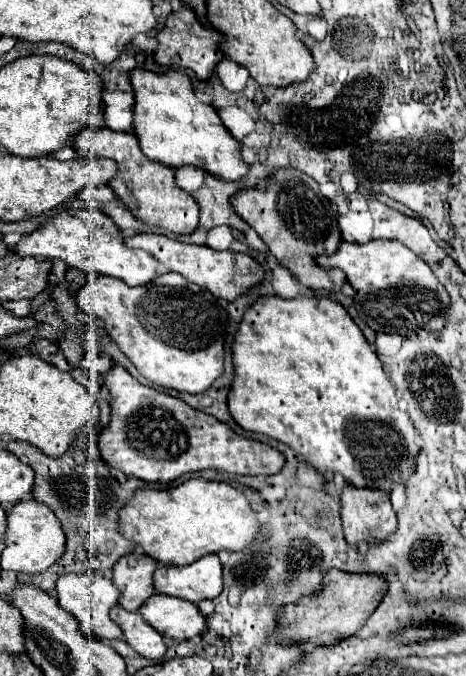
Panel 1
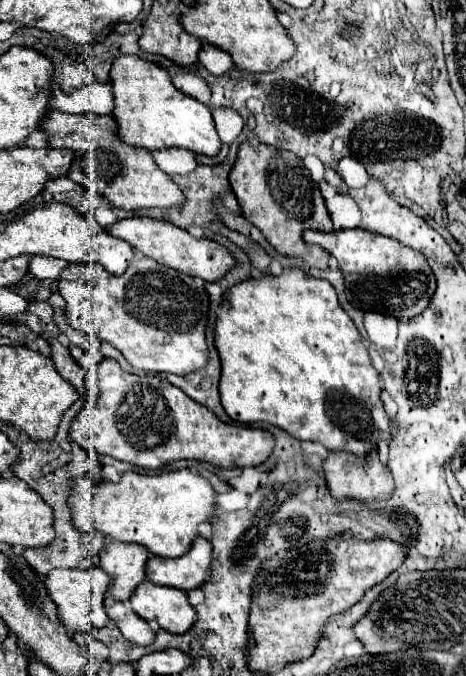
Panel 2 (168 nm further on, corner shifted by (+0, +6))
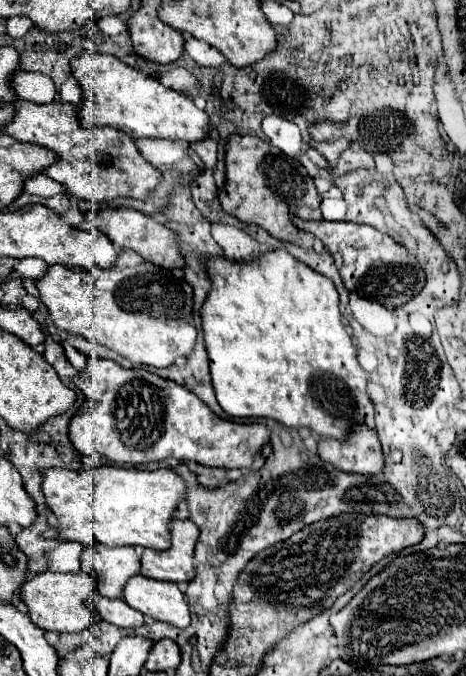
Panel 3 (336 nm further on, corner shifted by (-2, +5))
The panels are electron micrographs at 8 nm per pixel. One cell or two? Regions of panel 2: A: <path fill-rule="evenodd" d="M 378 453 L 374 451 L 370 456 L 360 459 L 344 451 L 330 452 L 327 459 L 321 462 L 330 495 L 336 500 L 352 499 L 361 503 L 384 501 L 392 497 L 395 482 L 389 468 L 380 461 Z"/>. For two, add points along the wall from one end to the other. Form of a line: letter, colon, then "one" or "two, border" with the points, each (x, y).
A: one

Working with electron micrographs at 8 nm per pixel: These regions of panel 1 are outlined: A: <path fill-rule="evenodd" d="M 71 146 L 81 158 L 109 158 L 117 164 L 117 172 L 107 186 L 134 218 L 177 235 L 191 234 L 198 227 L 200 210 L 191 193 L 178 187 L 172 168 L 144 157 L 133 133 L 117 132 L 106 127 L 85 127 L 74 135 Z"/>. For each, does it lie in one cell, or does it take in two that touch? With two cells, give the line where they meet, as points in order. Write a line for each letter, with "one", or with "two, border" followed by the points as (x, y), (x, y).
A: one

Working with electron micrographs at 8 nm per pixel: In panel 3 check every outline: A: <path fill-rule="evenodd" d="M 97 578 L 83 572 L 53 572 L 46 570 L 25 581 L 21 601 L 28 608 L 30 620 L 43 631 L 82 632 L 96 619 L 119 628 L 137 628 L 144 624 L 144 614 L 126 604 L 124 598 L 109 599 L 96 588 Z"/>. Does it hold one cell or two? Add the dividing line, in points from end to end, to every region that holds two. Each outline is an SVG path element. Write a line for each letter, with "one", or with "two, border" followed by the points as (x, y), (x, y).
A: two, border (95, 587), (89, 593), (86, 604), (97, 618)

